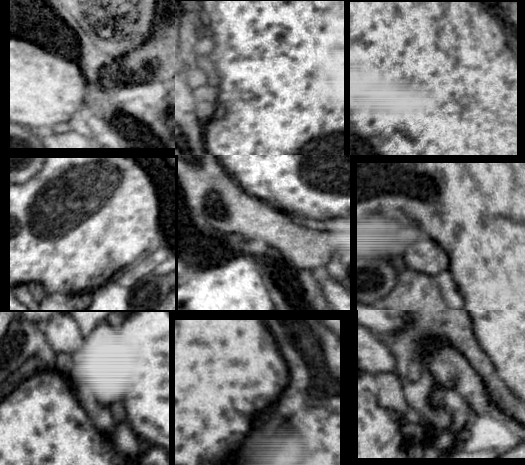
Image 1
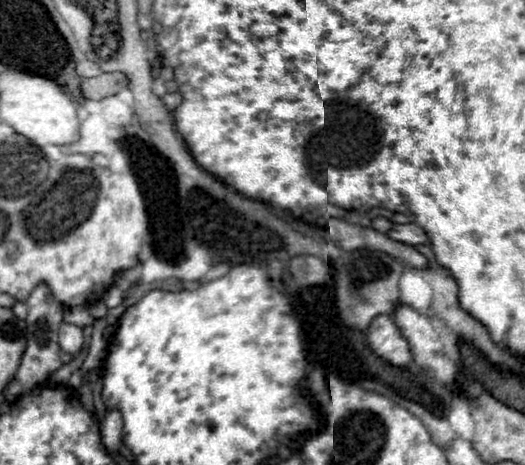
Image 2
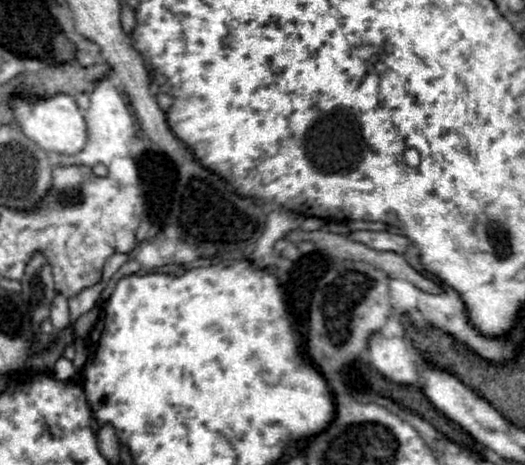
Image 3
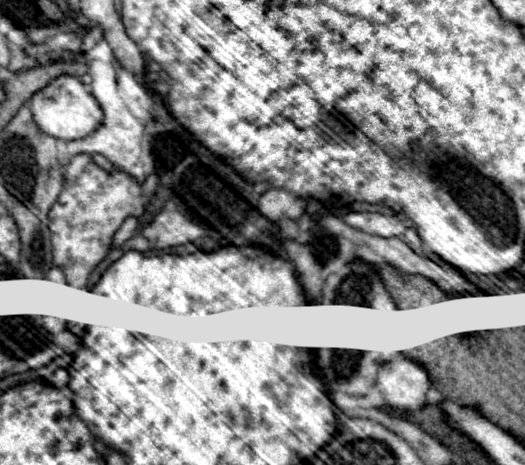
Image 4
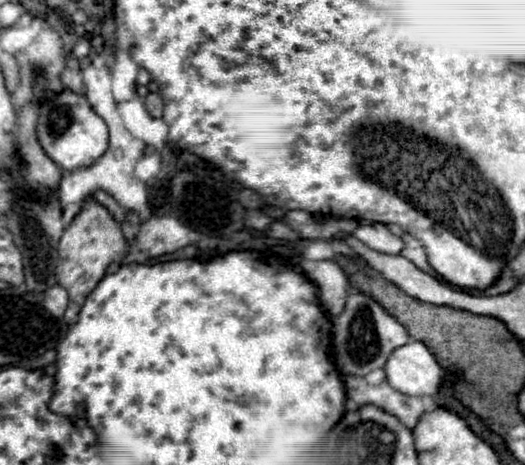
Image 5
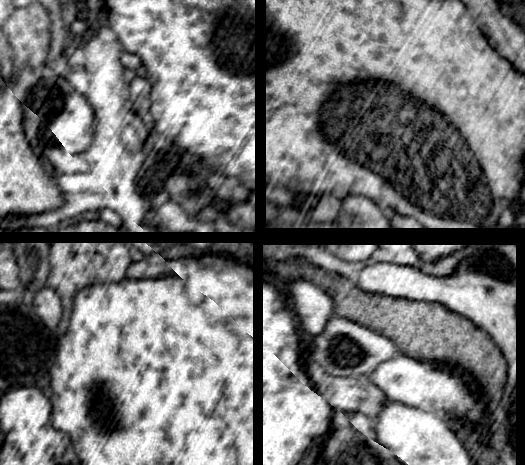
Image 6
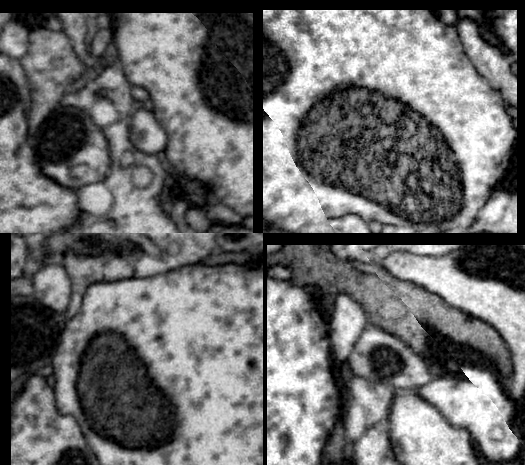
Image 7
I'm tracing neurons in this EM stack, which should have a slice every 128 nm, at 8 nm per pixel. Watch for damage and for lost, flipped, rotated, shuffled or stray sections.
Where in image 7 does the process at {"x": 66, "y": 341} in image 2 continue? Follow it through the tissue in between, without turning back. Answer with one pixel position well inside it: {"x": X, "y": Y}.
{"x": 52, "y": 286}

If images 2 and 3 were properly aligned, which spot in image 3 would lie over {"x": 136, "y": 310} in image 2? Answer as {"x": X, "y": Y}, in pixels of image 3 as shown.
{"x": 131, "y": 296}

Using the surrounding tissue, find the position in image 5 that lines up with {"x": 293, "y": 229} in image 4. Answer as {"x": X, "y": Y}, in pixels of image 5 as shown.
{"x": 301, "y": 242}

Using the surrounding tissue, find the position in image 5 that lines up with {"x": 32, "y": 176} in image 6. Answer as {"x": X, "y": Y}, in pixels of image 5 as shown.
{"x": 37, "y": 177}

